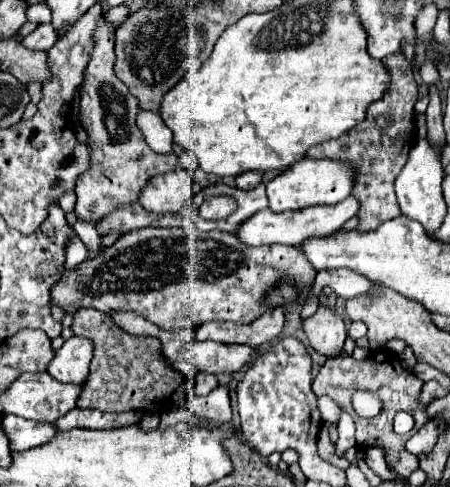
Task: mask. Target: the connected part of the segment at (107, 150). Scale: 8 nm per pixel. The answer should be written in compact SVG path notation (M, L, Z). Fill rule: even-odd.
M100 20L96 28L96 46L92 50L92 60L86 66L82 82L82 100L80 100L80 124L88 134L90 150L90 168L76 182L76 214L88 222L98 222L104 214L112 212L124 202L138 200L138 192L148 184L156 174L166 174L180 170L178 156L158 154L146 142L136 126L136 116L140 112L138 100L128 92L128 88L114 74L114 32Z

